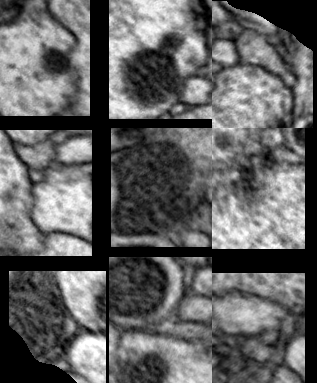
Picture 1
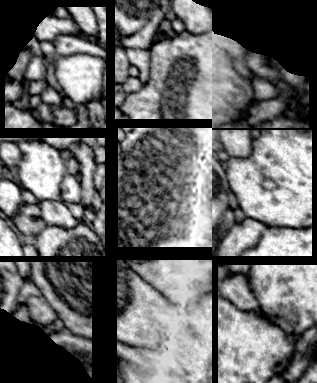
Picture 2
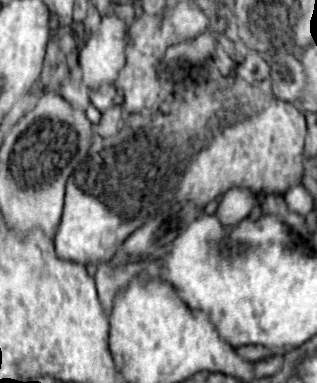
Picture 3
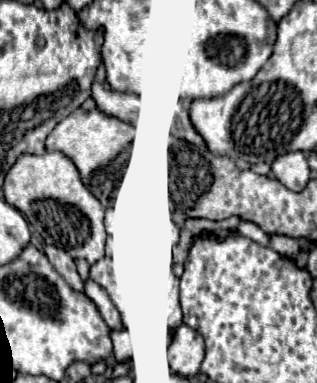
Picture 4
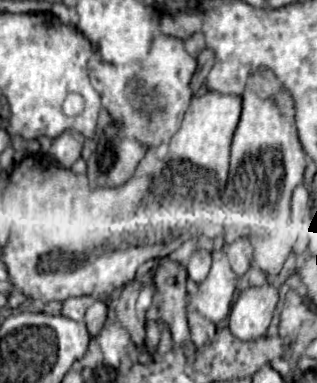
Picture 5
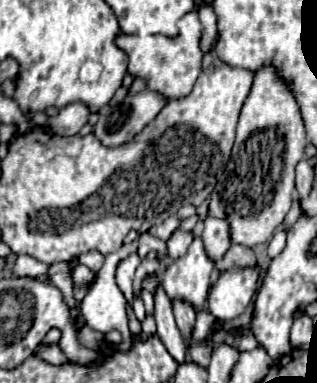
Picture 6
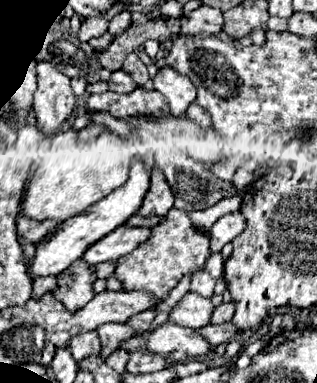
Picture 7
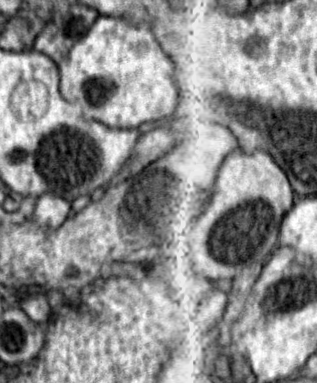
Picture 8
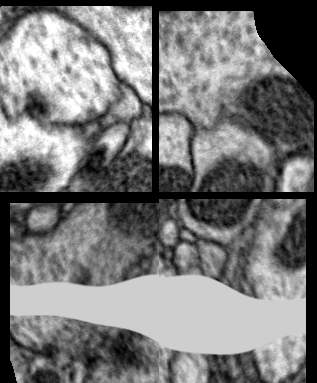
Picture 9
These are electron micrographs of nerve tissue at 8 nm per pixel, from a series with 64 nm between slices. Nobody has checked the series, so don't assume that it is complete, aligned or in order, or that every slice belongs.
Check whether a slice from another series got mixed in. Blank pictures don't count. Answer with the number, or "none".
7

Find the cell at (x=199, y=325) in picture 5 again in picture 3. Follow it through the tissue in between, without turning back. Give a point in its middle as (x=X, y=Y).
(x=90, y=21)

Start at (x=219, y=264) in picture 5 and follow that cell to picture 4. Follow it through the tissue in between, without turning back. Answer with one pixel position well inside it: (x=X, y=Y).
(x=185, y=354)

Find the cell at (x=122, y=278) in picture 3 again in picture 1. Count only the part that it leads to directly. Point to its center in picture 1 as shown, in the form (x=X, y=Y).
(x=40, y=157)

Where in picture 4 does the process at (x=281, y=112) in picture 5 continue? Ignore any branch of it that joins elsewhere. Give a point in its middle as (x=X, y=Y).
(x=43, y=187)

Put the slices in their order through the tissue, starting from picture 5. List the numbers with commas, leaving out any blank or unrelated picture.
5, 6, 2, 3, 9, 1, 8, 4

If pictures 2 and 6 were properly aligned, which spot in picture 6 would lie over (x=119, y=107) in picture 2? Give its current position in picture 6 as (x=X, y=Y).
(x=120, y=251)

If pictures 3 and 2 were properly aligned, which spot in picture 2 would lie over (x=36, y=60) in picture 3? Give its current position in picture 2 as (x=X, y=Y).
(x=4, y=222)

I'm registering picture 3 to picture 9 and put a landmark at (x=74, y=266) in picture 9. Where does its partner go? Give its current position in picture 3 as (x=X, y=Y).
(x=229, y=139)

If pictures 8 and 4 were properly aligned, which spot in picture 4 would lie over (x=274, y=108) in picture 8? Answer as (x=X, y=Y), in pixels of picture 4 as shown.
(x=11, y=110)

